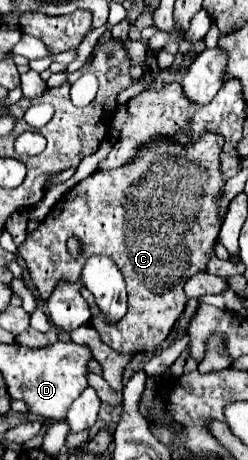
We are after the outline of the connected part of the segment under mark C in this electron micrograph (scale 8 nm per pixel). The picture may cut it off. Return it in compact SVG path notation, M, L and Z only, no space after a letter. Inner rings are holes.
M203 136L203 140L191 144L187 152L175 152L175 148L167 148L167 144L155 144L155 148L147 148L147 152L135 160L135 164L129 164L127 168L115 168L111 172L95 172L63 194L45 220L33 232L27 232L27 240L19 246L19 256L25 260L39 300L47 302L55 290L55 284L61 280L77 282L89 256L103 254L113 258L127 282L129 310L119 324L109 326L105 324L93 295L87 289L81 289L81 295L90 307L91 326L99 332L101 342L119 354L155 350L167 338L169 330L185 308L187 296L183 292L183 284L187 276L203 272L207 260L213 256L213 242L217 240L221 228L215 202L221 196L225 184L223 174L219 174L219 144L223 144L219 136ZM69 238L77 238L81 242L79 258L73 258L67 252Z

